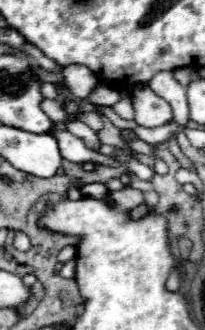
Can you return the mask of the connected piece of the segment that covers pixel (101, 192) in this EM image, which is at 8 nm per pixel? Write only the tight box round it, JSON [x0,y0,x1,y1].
[82,184,112,204]

